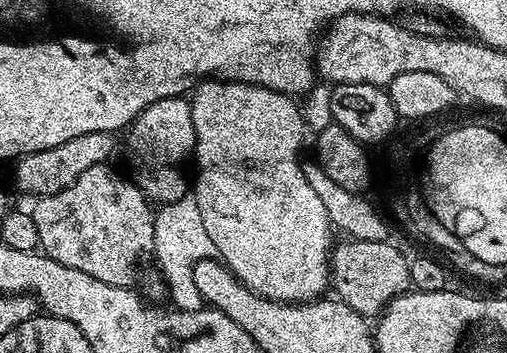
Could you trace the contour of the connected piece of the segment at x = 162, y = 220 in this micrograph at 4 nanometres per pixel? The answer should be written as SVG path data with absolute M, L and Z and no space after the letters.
M184 197L164 203L154 212L153 221L153 259L159 262L159 271L167 282L167 291L176 308L181 311L201 311L205 304L197 293L193 281L193 269L200 259L209 259L215 255L213 241L209 241L209 232L201 221L201 209L197 209L194 197Z

